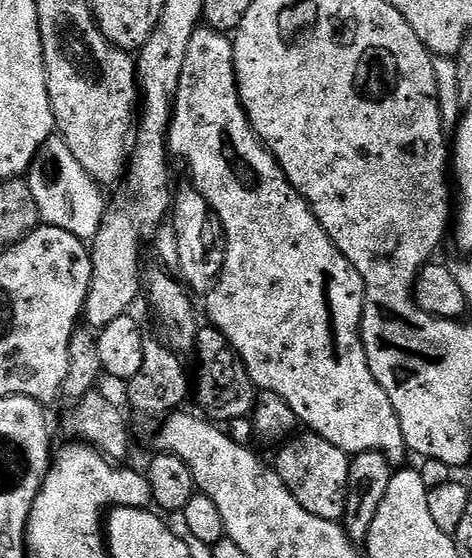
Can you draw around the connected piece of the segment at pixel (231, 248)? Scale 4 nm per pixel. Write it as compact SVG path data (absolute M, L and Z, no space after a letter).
M201 26L197 28L196 33L190 38L190 44L186 49L186 58L182 62L182 76L178 78L178 88L176 90L176 101L172 103L172 121L170 122L170 126L168 127L168 151L171 153L173 157L176 156L184 156L184 160L188 163L188 172L192 175L192 180L190 180L191 187L197 189L200 192L202 198L206 200L208 203L209 209L214 213L215 219L216 216L220 219L220 224L224 227L224 236L228 239L228 244L226 243L226 247L224 248L224 269L220 271L220 279L216 282L216 287L212 289L211 292L208 293L206 297L206 303L208 303L208 320L207 323L211 325L211 327L218 329L219 332L223 334L225 338L230 342L230 346L236 352L236 355L239 356L240 361L246 366L246 370L250 374L250 378L253 382L256 383L257 389L263 390L265 392L273 392L278 395L278 397L282 398L282 401L286 402L286 406L290 408L296 415L299 423L301 425L306 426L308 428L307 431L309 433L315 434L317 436L321 436L322 438L326 438L326 442L330 442L334 446L338 448L338 450L342 450L343 452L347 452L349 454L355 454L358 452L380 452L389 462L389 465L392 466L400 466L405 463L404 456L407 457L409 455L408 447L404 444L404 435L402 434L402 426L398 422L398 414L394 414L394 406L390 406L390 398L386 394L386 390L382 390L382 386L378 386L378 382L374 378L374 374L370 370L370 366L368 365L368 359L366 358L366 350L364 349L364 343L360 341L360 319L362 318L362 314L364 313L364 283L362 282L362 278L358 274L358 270L354 270L354 266L350 266L350 262L346 257L339 252L335 246L332 244L332 239L326 234L326 230L322 230L322 226L316 219L314 218L314 214L310 210L310 206L306 201L302 199L299 194L297 194L292 187L290 186L290 182L287 178L284 177L284 171L278 166L275 158L271 154L268 153L267 148L265 148L264 144L260 139L256 136L256 131L250 126L250 122L248 121L248 116L244 112L244 107L242 106L242 102L240 101L240 94L236 91L236 63L234 63L234 50L232 49L233 41L229 39L225 33L216 32L213 28L207 26Z

